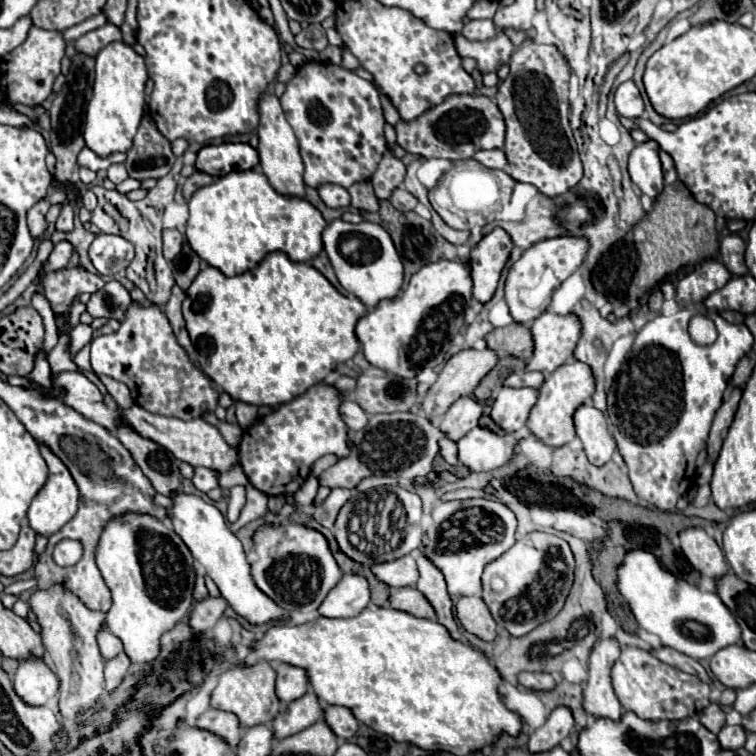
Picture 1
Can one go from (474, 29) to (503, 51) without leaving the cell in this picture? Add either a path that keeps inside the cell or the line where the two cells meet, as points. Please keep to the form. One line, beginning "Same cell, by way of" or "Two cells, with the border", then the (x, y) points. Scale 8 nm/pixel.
Two cells, with the border (460, 35), (464, 36), (467, 40), (484, 42), (485, 40), (495, 38), (495, 36), (500, 31)

